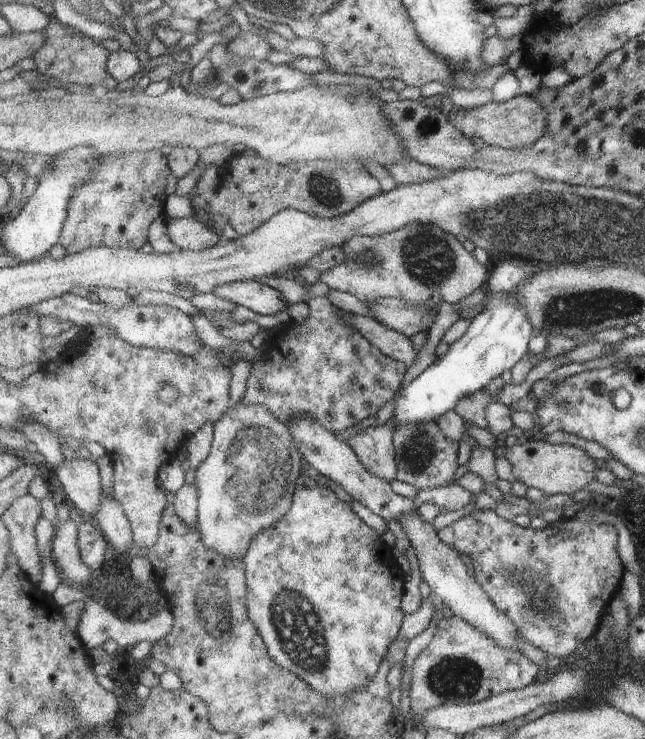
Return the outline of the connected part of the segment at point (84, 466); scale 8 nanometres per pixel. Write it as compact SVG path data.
M78 455L66 459L55 471L71 502L81 510L85 519L95 521L104 494L100 468L90 459Z

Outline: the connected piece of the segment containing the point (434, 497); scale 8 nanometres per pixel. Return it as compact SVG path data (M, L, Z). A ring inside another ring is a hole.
M454 482L447 487L424 489L418 493L417 500L420 504L426 502L437 504L442 512L446 512L462 510L462 508L470 506L476 500L476 494Z

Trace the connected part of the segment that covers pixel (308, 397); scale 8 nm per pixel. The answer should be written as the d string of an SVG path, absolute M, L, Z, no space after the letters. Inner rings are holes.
M328 296L314 297L308 304L310 316L304 324L298 325L305 330L302 333L294 331L292 324L288 324L291 326L287 330L289 334L285 335L286 338L278 340L280 348L270 348L268 344L268 351L254 362L254 368L248 379L248 389L241 402L247 405L256 403L268 405L280 420L288 424L290 420L300 415L312 415L328 430L342 434L348 428L364 422L366 418L376 416L398 394L398 390L404 384L408 366L384 354L380 348L372 344L371 340L348 327L347 316L351 314L334 306Z

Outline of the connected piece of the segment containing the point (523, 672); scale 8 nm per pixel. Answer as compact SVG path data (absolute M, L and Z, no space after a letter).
M462 616L444 617L429 646L414 664L410 697L413 718L450 703L479 703L493 696L536 684L542 668L516 649L504 648L492 635L476 628Z

